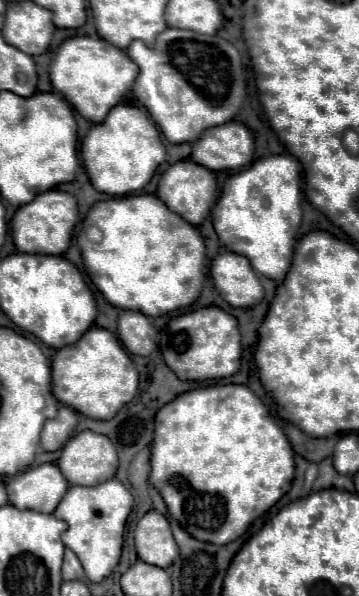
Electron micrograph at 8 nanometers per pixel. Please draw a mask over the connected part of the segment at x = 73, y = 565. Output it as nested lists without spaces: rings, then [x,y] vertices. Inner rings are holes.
[[[66,548],[66,556],[64,556],[64,564],[62,564],[62,578],[64,580],[84,580],[84,568],[80,564],[80,560],[76,558],[76,554]]]

